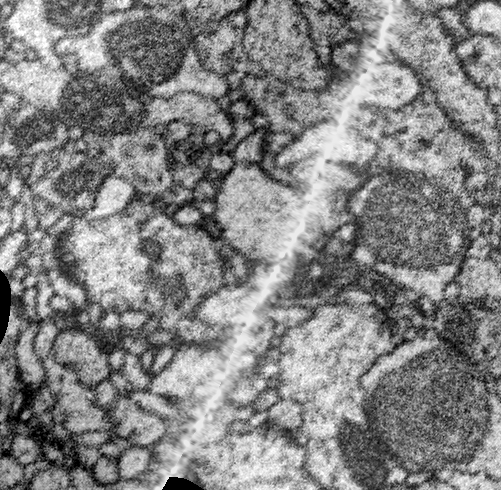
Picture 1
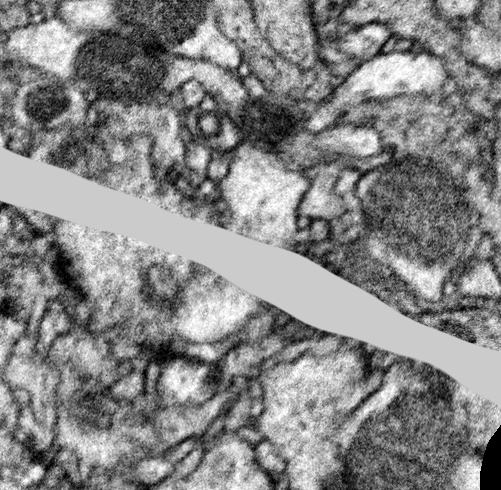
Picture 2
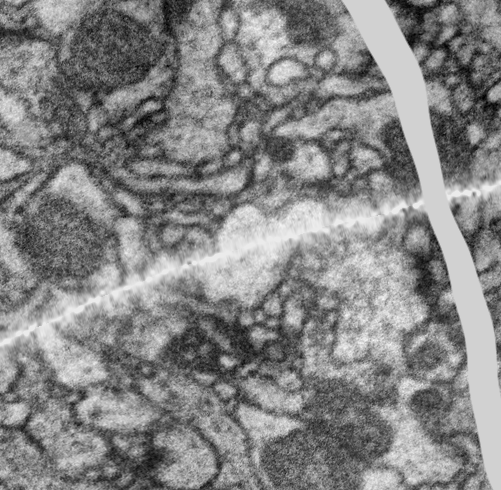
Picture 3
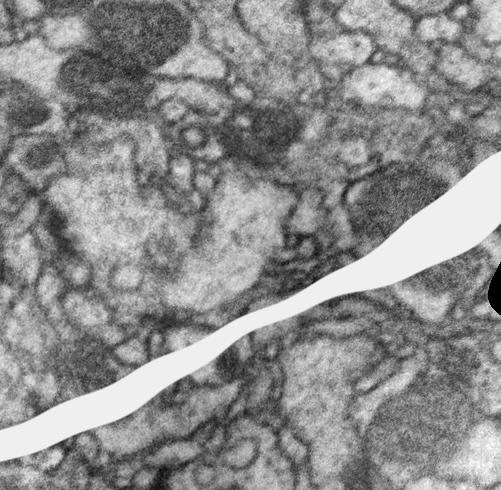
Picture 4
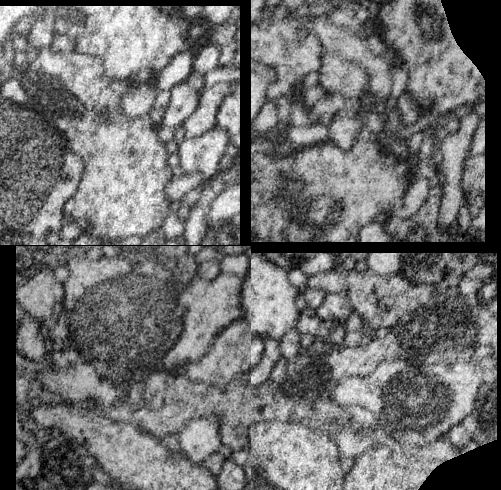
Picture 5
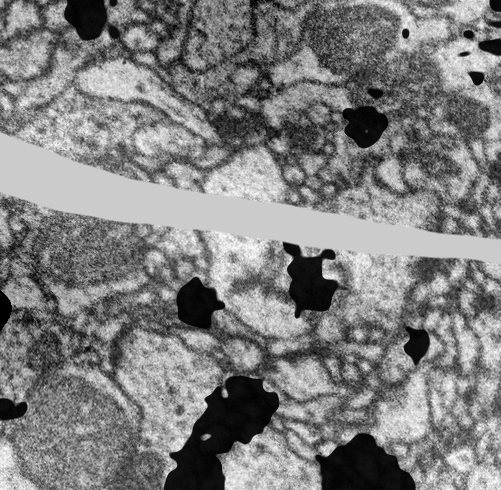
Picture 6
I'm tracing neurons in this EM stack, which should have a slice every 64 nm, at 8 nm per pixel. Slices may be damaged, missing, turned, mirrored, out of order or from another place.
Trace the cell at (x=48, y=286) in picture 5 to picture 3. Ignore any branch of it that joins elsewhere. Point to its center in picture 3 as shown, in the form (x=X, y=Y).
(x=7, y=164)

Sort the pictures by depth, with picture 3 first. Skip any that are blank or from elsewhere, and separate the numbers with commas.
3, 4, 2, 6, 1, 5

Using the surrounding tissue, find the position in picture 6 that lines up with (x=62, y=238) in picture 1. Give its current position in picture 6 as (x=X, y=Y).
(x=437, y=219)

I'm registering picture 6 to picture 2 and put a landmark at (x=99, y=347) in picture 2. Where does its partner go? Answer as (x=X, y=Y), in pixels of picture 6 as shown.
(x=390, y=343)

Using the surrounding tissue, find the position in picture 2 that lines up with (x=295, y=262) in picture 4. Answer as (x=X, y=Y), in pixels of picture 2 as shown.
(x=307, y=243)

